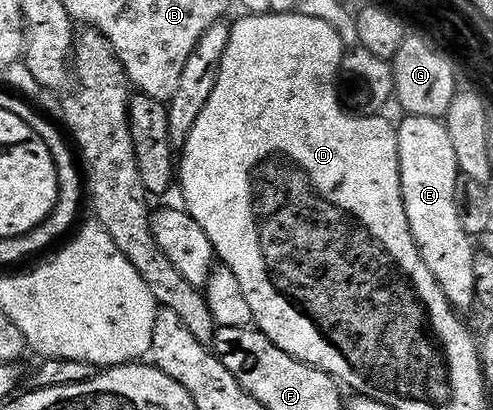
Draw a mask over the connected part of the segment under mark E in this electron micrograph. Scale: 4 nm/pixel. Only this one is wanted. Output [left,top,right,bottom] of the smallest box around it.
[396,116,476,312]

